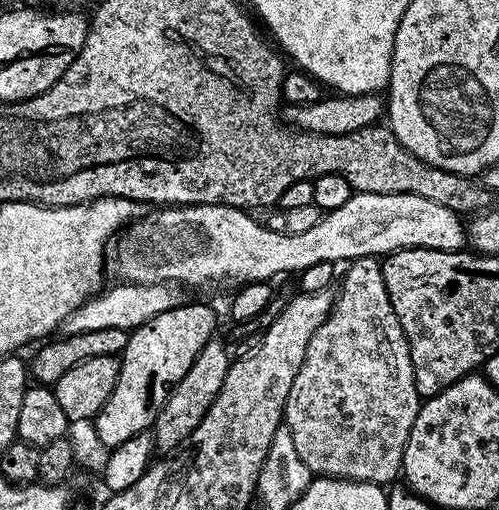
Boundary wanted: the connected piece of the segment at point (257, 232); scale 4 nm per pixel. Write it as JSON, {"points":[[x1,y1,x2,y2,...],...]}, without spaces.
{"points":[[354,193,343,207,328,210,315,227,299,235,271,231,268,224,260,225,252,212,230,205,182,205,149,212,126,225,116,238,118,278,130,285,172,283,186,287,225,280,268,282,276,273,297,275,315,263,348,263,356,257,388,255,399,249,442,249,452,253,467,245,462,214,414,193]]}

